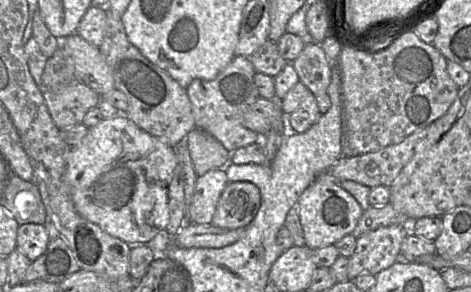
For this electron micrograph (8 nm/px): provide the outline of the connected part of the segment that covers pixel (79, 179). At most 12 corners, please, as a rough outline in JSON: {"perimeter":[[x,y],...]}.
{"perimeter":[[126,112],[71,147],[76,211],[131,246],[169,221],[174,148]]}

